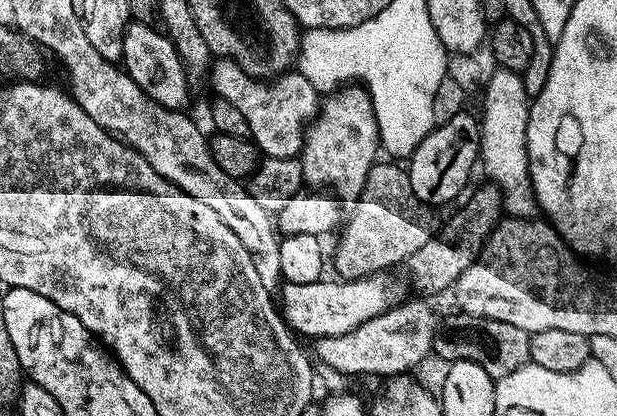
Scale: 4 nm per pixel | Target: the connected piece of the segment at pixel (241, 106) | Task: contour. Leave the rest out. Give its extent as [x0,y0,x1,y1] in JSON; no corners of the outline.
[211,59,319,157]

